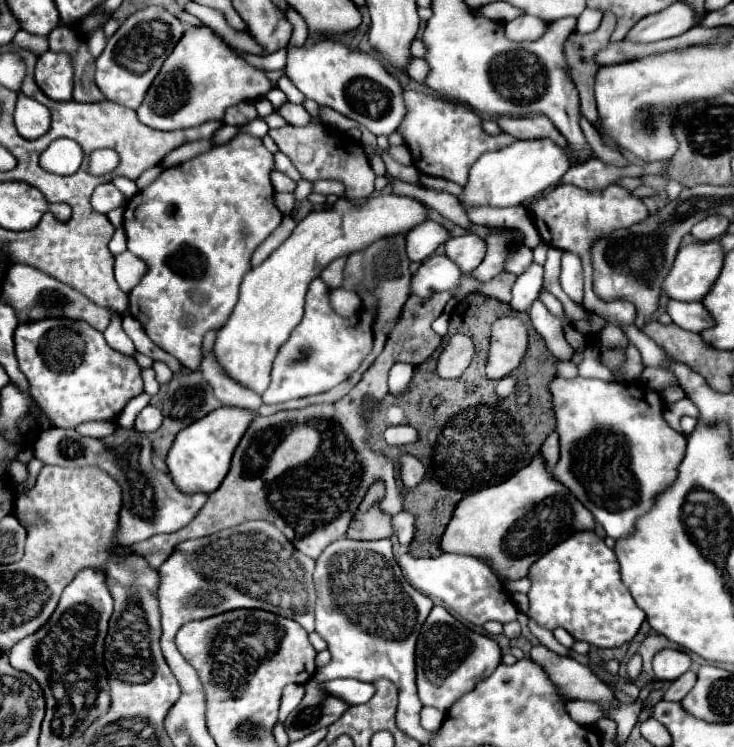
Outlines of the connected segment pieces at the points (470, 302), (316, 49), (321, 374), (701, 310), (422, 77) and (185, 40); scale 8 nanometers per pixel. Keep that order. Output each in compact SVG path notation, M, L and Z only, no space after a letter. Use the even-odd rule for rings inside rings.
M469 295L467 297L467 303L463 305L457 305L455 315L467 315L467 327L463 327L463 323L457 321L457 327L455 331L465 331L465 335L469 335L475 343L475 357L471 361L471 365L465 369L465 373L459 377L459 379L441 379L436 371L437 361L443 347L440 346L425 363L417 365L415 367L415 373L413 373L413 379L409 383L409 387L399 395L399 397L393 397L391 393L379 401L377 405L371 403L369 405L369 413L365 415L369 419L367 423L367 431L369 431L369 447L375 451L375 453L381 453L395 462L398 461L400 453L411 453L415 455L425 467L427 467L427 473L423 477L423 481L409 493L404 494L403 509L410 513L413 513L415 517L415 539L411 541L409 545L409 553L413 557L437 557L441 551L439 551L439 537L443 535L453 511L455 511L455 505L479 491L479 489L485 489L489 487L489 481L491 485L497 485L505 479L509 479L511 475L515 475L519 469L523 469L527 463L531 463L531 459L537 455L541 443L547 439L547 435L555 429L555 419L553 419L553 405L551 405L551 399L549 399L549 379L555 375L555 357L549 355L549 349L541 343L541 337L537 335L537 331L533 331L531 323L529 323L529 317L527 315L521 315L527 329L529 329L529 347L527 347L527 355L521 363L521 375L519 379L527 381L529 389L533 389L535 385L535 391L531 393L531 401L523 407L515 405L515 401L511 399L505 399L505 397L499 397L495 387L497 387L497 381L491 381L485 377L485 363L487 363L487 351L489 351L489 333L491 333L491 325L493 321L497 321L499 317L507 317L507 315L517 315L509 309L509 305L505 305L493 297L485 297L485 295ZM473 377L479 377L479 385L477 385L477 393L475 395L467 395L465 393L465 383L471 381ZM439 397L441 403L439 407L433 407L431 405L431 399ZM398 424L410 424L413 427L419 429L419 441L413 443L413 445L407 445L407 447L389 447L383 439L383 431L390 426Z
M321 39L307 47L289 47L285 75L307 99L339 111L341 115L367 127L373 135L383 133L389 137L405 115L403 89L399 81L389 75L373 53L363 53L331 39Z
M319 277L313 279L305 297L305 315L301 323L291 331L291 337L281 345L273 361L271 383L263 393L263 403L283 403L297 397L323 393L351 375L371 351L373 301L375 299L369 293L363 293L365 311L353 315L351 319L343 319L331 309L329 289L325 283Z
M669 299L667 313L671 315L673 323L677 323L679 327L685 327L687 331L693 331L693 333L699 333L699 331L711 327L711 323L713 323L709 313L705 311L705 307L697 301L687 303L687 301Z
M413 58L409 62L407 73L418 83L425 83L429 70L429 65L425 60Z
M197 27L185 33L165 59L145 101L137 109L137 117L141 123L159 131L199 127L207 121L221 121L225 109L263 97L271 89L273 85L261 69L251 67L235 55L235 51L209 27Z

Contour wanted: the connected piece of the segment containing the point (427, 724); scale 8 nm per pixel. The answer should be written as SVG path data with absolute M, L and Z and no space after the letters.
M423 707L421 709L421 727L425 731L435 731L443 723L443 717L445 717L445 713L441 713L433 707Z

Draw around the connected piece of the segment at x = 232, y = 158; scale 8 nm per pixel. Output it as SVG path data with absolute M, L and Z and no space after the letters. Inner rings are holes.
M241 133L227 145L213 147L195 159L165 169L157 181L139 191L125 205L123 227L127 233L127 249L147 265L147 273L129 293L129 313L143 325L149 339L177 357L185 369L199 369L205 333L225 325L237 303L241 279L251 269L255 247L275 231L283 219L283 213L273 201L275 189L269 179L271 169L273 153L263 147L261 139Z

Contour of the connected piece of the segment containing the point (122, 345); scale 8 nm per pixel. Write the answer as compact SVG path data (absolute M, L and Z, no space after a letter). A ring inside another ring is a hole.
M109 309L109 313L113 313L113 317L111 317L109 327L103 331L107 343L109 343L113 349L121 351L121 353L133 355L133 353L135 353L135 345L133 345L133 341L125 335L125 331L123 331L123 327L121 327L121 315L119 315L115 309Z

